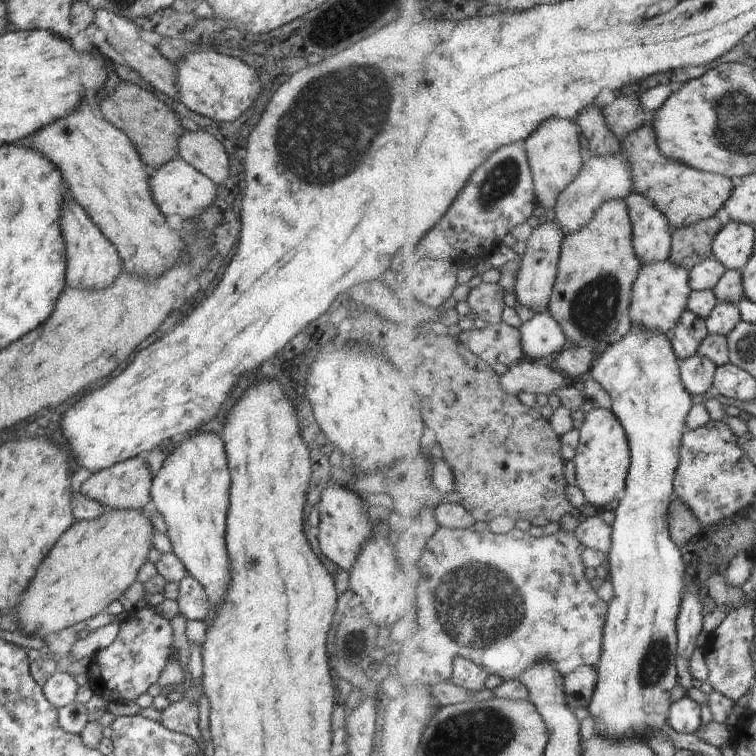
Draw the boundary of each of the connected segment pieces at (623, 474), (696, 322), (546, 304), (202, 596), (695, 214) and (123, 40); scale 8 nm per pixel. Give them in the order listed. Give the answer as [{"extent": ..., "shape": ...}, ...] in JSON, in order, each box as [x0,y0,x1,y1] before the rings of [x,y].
[{"extent":[575,406,633,508],"shape":[[[590,406],[586,410],[585,423],[581,428],[581,440],[578,448],[578,455],[575,459],[577,465],[578,487],[583,491],[587,502],[594,508],[606,508],[616,499],[621,499],[626,492],[629,473],[633,466],[633,453],[631,452],[630,440],[626,433],[625,426],[618,419],[612,409],[594,408]]]},{"extent":[672,310,710,360],"shape":[[[690,310],[686,311],[672,333],[673,347],[680,360],[698,355],[702,343],[709,338],[710,333],[709,324],[705,318]]]},{"extent":[515,218,565,314],"shape":[[[556,218],[553,222],[546,222],[532,229],[531,237],[526,240],[527,251],[521,262],[522,266],[515,296],[519,305],[526,306],[535,314],[546,312],[551,306],[555,284],[559,275],[565,237],[565,232]]]},{"extent":[177,574,210,620],"shape":[[[186,574],[180,580],[179,596],[177,599],[179,614],[186,620],[200,620],[208,616],[210,600],[204,592],[204,588],[190,575]]]},{"extent":[623,122,735,229],"shape":[[[648,122],[634,134],[623,140],[623,150],[633,168],[634,192],[647,196],[665,213],[674,229],[691,227],[701,220],[712,219],[733,198],[735,191],[732,178],[701,171],[667,157],[660,148],[657,132]]]},{"extent":[93,10,178,100],"shape":[[[108,10],[93,11],[95,12],[94,24],[104,32],[107,42],[126,60],[126,64],[136,70],[152,88],[156,88],[166,96],[178,100],[178,96],[176,96],[178,94],[178,84],[176,84],[176,76],[174,76],[176,68],[174,68],[174,64],[170,63],[158,52],[157,48],[154,48],[150,42],[146,42],[142,38],[142,34],[146,34],[146,32],[142,28],[138,28],[132,20],[122,18],[122,16],[114,16]]]}]

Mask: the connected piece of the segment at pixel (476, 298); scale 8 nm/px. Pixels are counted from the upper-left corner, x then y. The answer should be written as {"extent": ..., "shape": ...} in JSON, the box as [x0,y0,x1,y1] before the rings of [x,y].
{"extent":[468,284,506,325],"shape":[[[481,284],[469,290],[468,302],[472,309],[472,316],[481,317],[490,325],[502,323],[502,312],[506,308],[504,292],[506,288],[502,284]]]}

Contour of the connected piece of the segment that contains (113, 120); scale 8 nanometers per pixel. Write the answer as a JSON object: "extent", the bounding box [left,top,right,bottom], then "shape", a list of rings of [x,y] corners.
{"extent":[99,82,182,169],"shape":[[[120,82],[112,92],[99,102],[104,120],[119,128],[133,144],[144,164],[155,169],[179,157],[177,142],[182,136],[182,125],[175,112],[152,90],[146,90],[132,82]]]}

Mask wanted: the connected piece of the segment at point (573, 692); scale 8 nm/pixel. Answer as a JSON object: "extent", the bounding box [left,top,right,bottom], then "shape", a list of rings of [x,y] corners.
{"extent":[565,666,599,712],"shape":[[[582,666],[565,677],[566,700],[572,712],[576,708],[590,709],[599,684],[599,670],[592,666]]]}

